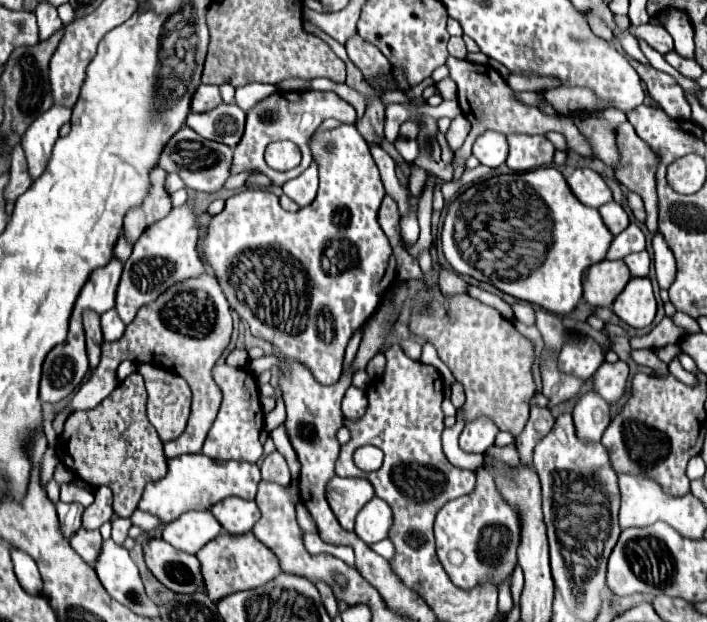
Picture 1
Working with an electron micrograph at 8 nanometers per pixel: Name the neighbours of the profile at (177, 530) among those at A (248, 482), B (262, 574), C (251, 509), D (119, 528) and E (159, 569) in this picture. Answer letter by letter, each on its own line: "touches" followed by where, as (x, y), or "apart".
A: touches (186, 512)
B: touches (203, 545)
C: touches (215, 518)
D: apart
E: touches (176, 547)

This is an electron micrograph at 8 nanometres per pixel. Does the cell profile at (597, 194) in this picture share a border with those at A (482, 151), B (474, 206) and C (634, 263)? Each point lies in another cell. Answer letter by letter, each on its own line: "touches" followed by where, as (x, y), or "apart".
A: apart
B: touches (576, 195)
C: apart

